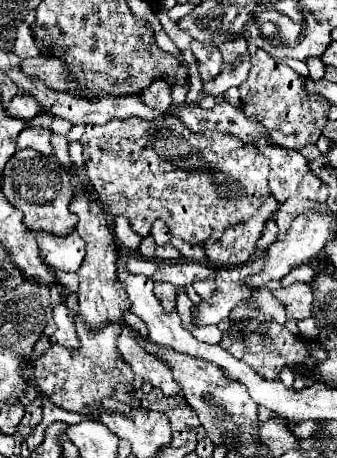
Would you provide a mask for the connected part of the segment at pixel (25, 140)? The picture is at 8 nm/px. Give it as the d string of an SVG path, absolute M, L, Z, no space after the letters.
M25 128L16 140L16 152L31 148L31 150L37 150L39 154L49 156L53 152L53 148L49 144L51 134L53 132L47 128Z

